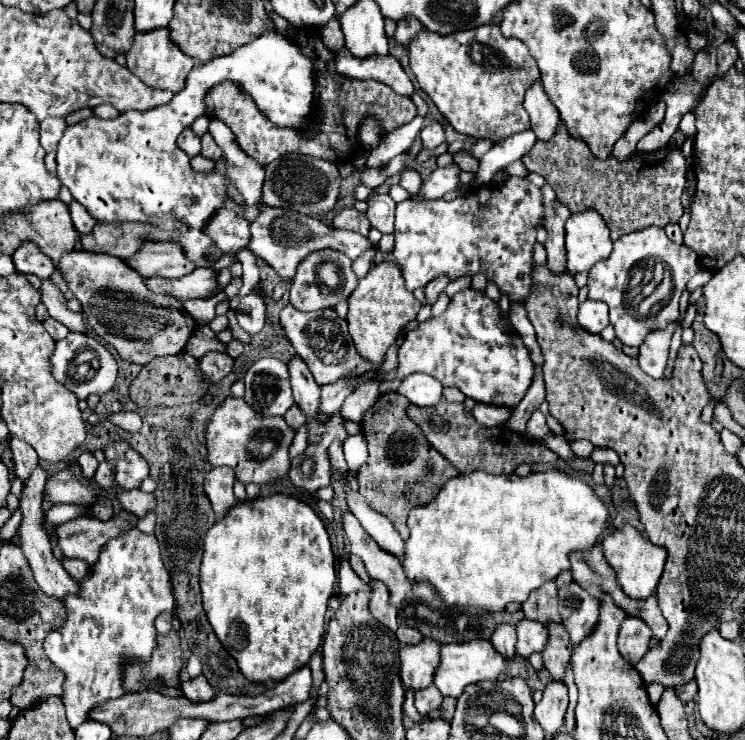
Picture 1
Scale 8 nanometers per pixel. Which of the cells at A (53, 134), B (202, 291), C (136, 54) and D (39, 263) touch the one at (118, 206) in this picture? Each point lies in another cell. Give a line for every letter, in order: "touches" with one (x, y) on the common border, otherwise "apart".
A: touches (61, 137)
B: touches (204, 266)
C: touches (185, 79)
D: apart

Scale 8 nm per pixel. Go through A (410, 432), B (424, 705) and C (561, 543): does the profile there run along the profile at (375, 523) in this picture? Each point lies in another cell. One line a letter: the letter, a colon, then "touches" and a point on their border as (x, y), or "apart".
A: touches (382, 515)
B: apart
C: touches (403, 550)

